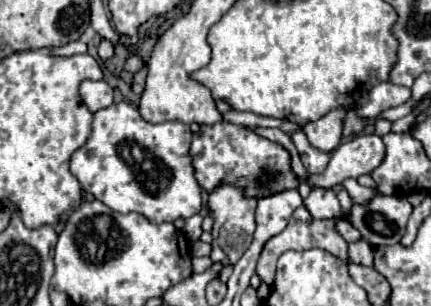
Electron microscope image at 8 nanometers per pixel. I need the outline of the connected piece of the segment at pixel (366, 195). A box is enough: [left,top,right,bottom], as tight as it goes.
[342,180,376,206]

